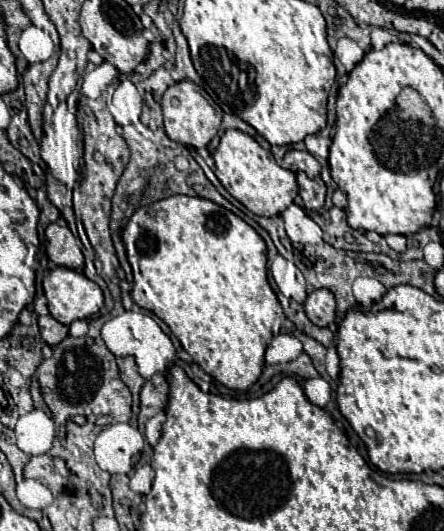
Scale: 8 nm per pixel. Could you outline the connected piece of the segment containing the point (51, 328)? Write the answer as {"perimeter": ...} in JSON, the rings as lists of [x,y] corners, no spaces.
{"perimeter":[[[50,314],[48,316],[40,316],[38,318],[38,326],[40,326],[40,334],[44,338],[46,344],[56,346],[58,342],[62,342],[68,336],[68,326],[56,322]]]}

